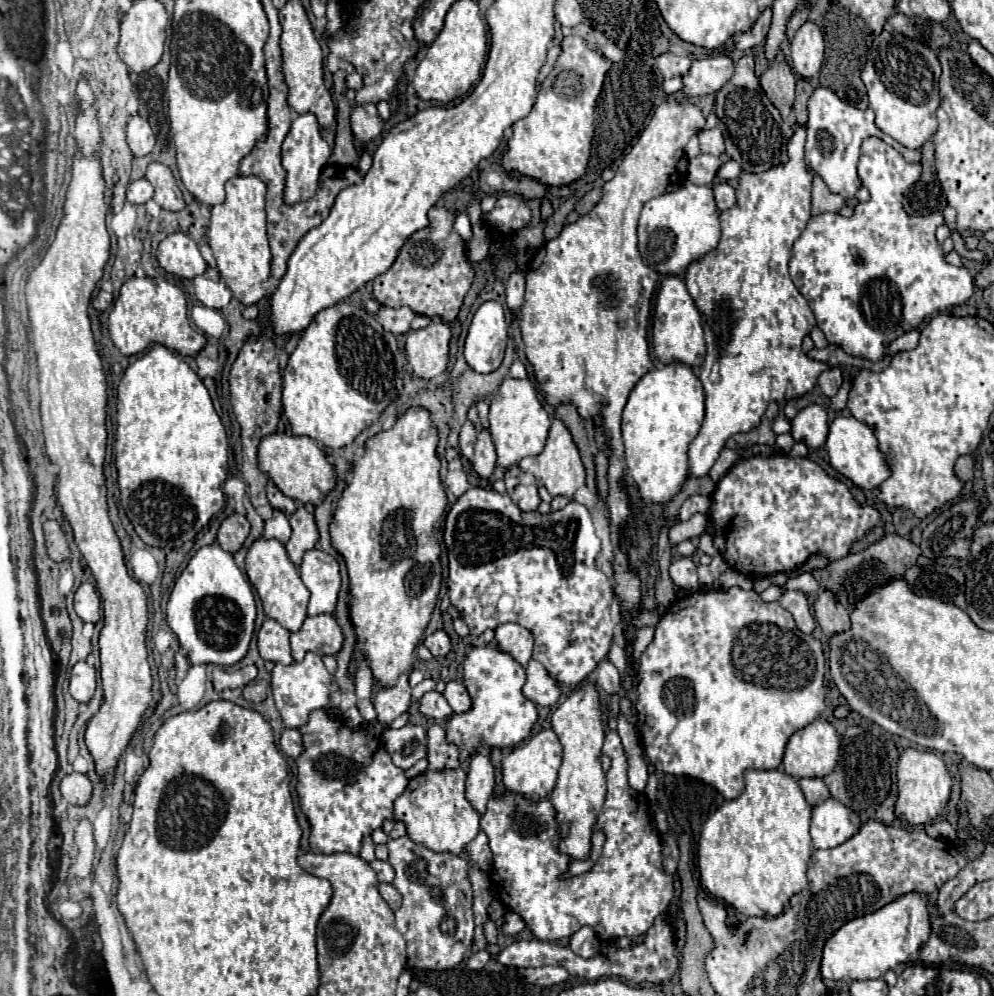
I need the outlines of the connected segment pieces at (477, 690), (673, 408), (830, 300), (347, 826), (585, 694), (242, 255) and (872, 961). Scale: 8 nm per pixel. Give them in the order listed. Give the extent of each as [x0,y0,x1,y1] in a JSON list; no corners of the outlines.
[[442,644,536,770],[622,362,704,502],[790,138,974,362],[298,710,408,854],[552,684,606,860],[208,176,270,304],[820,894,934,980]]

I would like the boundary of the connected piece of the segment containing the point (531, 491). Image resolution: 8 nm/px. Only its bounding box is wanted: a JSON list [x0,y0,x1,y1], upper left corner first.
[512,484,540,510]

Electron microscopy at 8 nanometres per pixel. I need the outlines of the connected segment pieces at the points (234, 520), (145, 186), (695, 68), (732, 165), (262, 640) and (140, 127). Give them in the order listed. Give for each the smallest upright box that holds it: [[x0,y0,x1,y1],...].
[[218,514,250,554],[126,178,154,204],[684,56,734,98],[718,160,742,180],[258,618,292,664],[128,116,156,156]]

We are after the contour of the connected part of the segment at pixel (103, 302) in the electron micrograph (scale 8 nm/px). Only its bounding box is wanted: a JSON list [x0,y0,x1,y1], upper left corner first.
[92,290,112,312]

